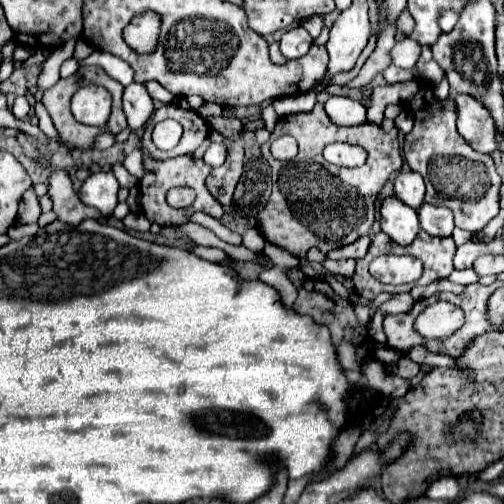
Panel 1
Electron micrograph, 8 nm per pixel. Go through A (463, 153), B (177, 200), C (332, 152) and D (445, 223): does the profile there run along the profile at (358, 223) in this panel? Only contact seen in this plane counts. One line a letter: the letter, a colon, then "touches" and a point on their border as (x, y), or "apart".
A: touches (401, 152)
B: apart
C: touches (347, 143)
D: apart

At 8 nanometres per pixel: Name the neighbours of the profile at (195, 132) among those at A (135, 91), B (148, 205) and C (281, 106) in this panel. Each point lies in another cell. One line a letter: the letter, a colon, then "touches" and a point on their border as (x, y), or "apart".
A: touches (149, 118)
B: touches (145, 147)
C: apart

